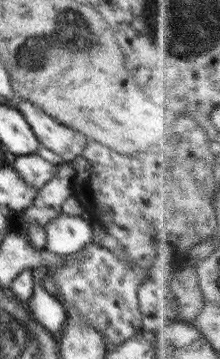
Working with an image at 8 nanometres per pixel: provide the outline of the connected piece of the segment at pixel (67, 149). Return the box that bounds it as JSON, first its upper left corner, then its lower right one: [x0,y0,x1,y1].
[18,100,87,162]

